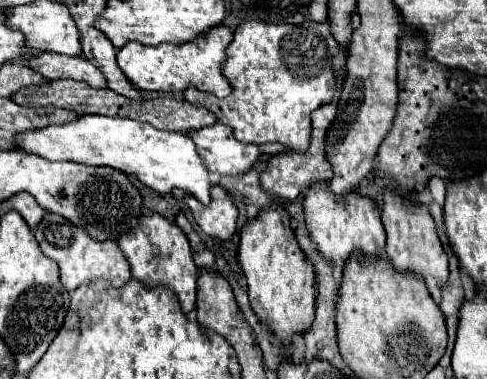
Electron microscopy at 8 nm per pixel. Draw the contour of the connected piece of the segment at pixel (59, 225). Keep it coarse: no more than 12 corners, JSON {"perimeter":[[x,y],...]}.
{"perimeter":[[45,213],[41,251],[73,291],[95,279],[119,289],[131,279],[115,241],[97,243],[73,223]]}

